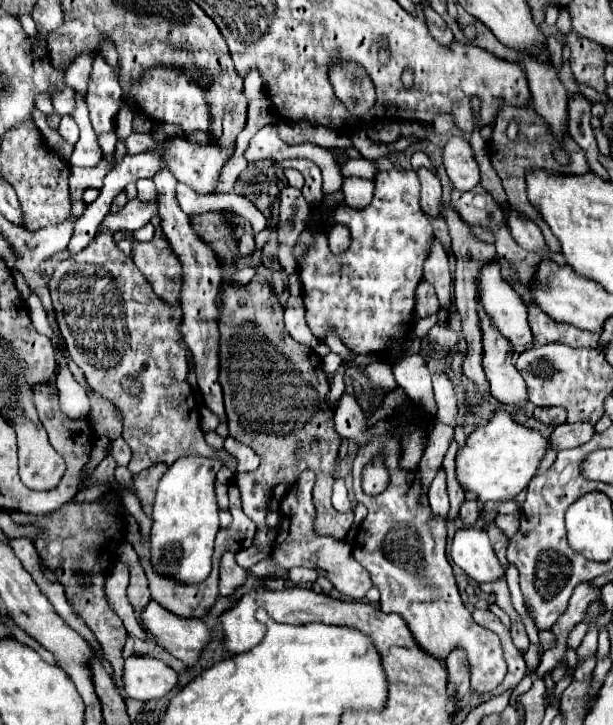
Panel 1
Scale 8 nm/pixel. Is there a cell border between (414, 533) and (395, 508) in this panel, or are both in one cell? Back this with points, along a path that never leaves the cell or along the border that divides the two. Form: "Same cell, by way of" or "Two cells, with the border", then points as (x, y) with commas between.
Same cell, by way of (409, 519)

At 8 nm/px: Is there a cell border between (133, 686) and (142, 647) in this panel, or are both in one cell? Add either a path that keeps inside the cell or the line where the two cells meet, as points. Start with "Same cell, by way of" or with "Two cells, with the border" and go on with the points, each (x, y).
Two cells, with the border (125, 659), (129, 658), (130, 656), (154, 657), (164, 662), (164, 664), (168, 664), (168, 666), (171, 666), (179, 675)

